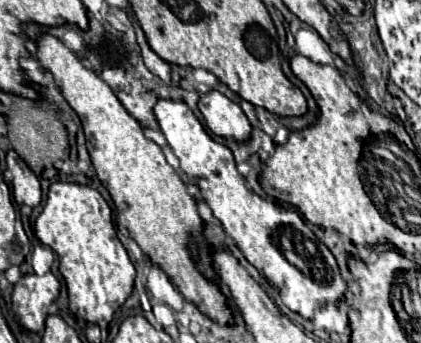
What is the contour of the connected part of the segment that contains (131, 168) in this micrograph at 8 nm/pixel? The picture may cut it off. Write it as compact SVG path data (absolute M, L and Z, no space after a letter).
M42 34L36 46L38 62L52 74L62 96L82 122L92 166L110 192L118 218L124 222L130 236L142 252L172 278L186 300L198 304L204 314L220 324L232 322L232 312L226 306L224 294L196 270L190 258L188 236L194 230L202 230L204 222L198 214L196 200L188 194L180 174L166 162L162 148L144 136L138 120L126 112L110 86L88 70L58 38Z

